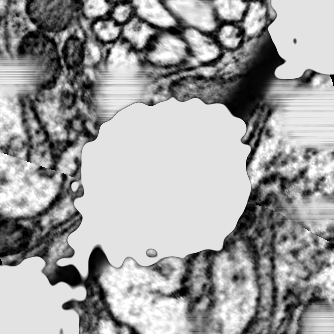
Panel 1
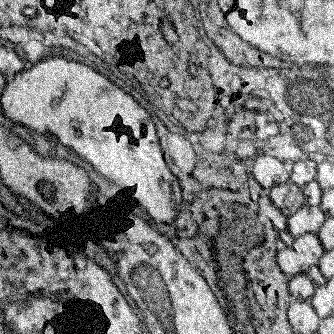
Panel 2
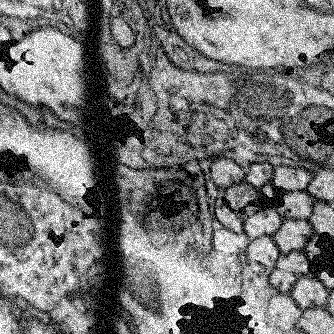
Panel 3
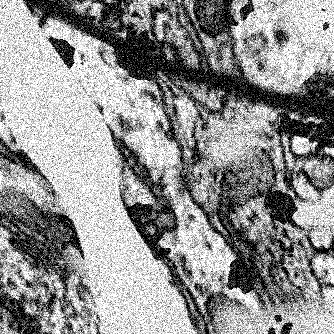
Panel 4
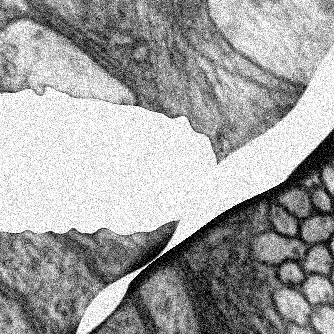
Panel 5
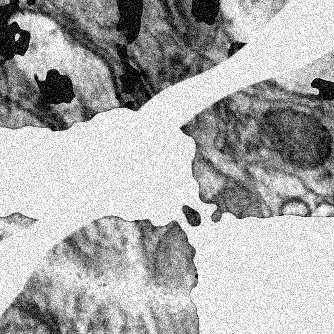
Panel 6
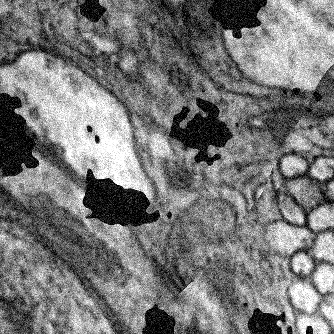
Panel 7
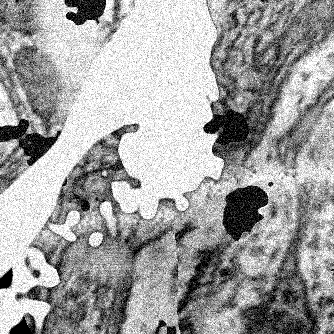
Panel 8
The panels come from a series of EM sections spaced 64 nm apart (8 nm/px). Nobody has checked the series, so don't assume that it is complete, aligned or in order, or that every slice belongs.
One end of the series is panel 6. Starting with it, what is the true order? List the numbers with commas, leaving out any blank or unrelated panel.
6, 8, 5, 7, 4, 3, 2, 1

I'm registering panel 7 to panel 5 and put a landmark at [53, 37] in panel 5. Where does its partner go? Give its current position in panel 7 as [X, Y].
[59, 62]

